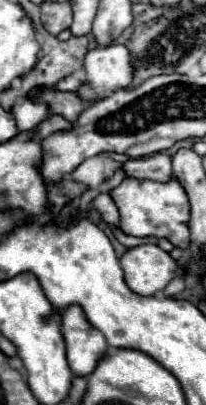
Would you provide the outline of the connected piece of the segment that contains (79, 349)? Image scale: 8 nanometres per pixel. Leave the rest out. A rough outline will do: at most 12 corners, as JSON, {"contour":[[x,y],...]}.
{"contour":[[71,305],[61,315],[67,361],[87,377],[107,355],[105,337]]}

